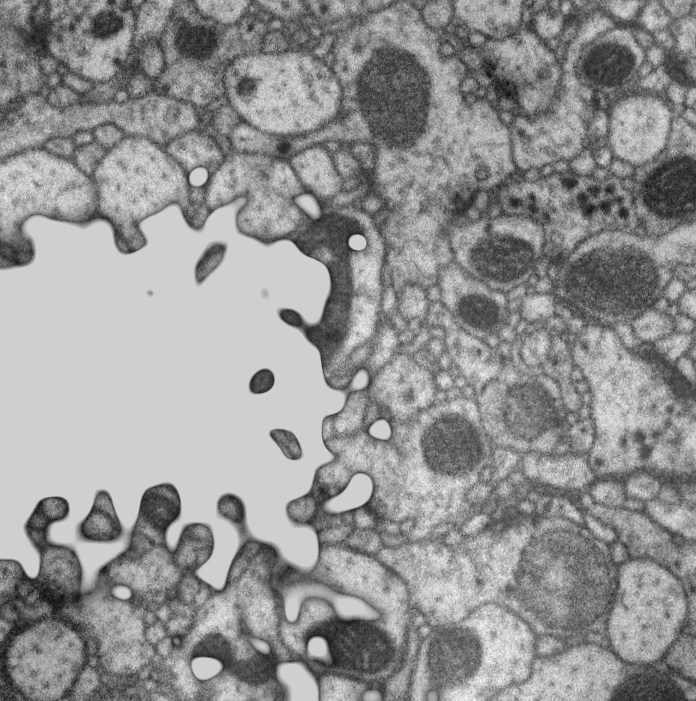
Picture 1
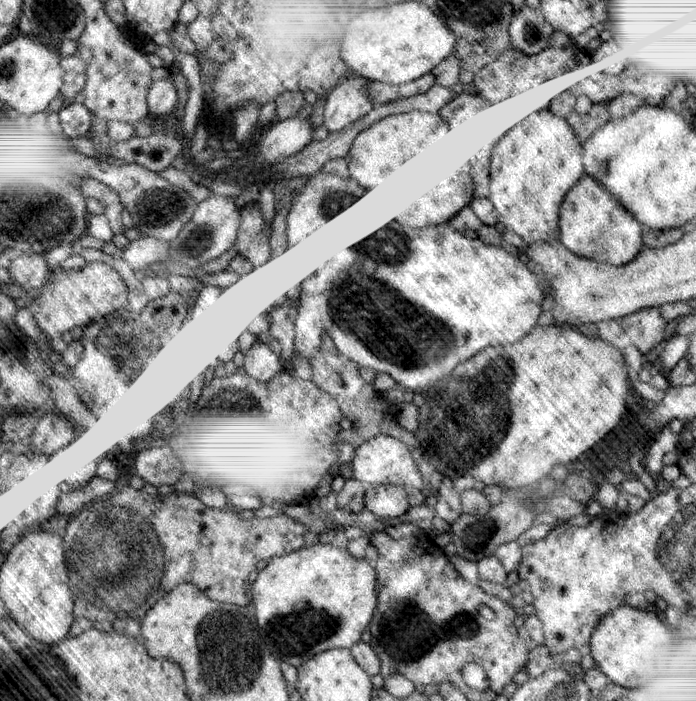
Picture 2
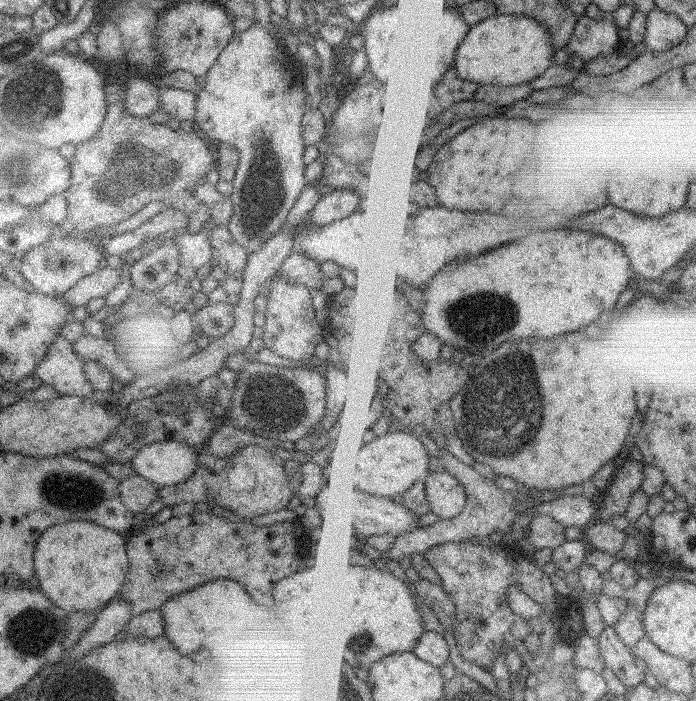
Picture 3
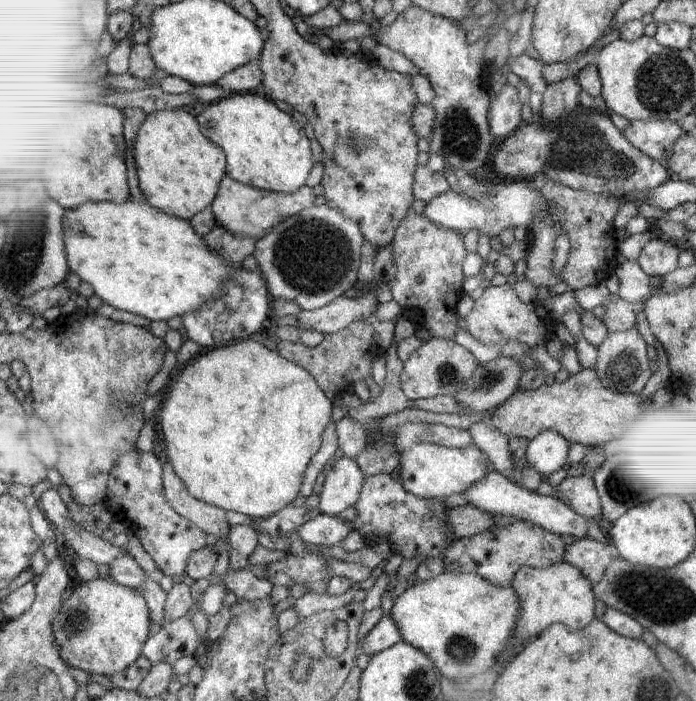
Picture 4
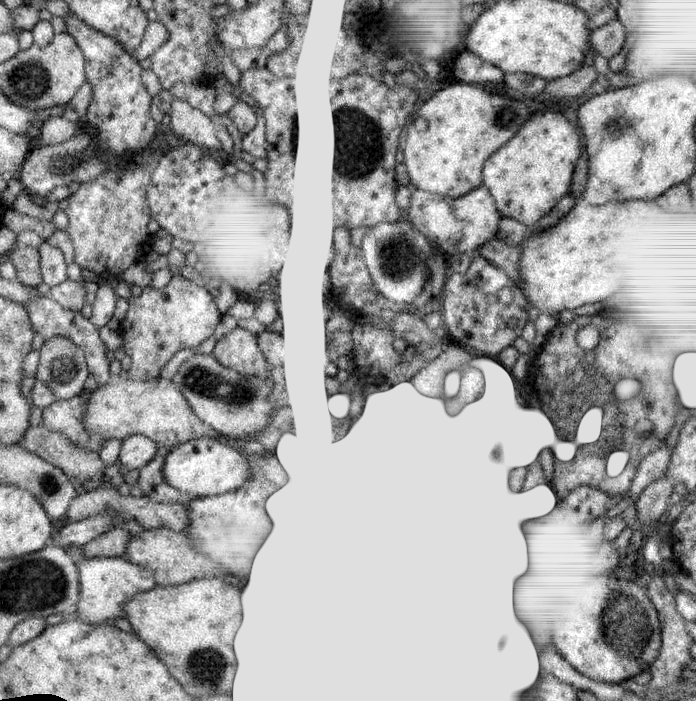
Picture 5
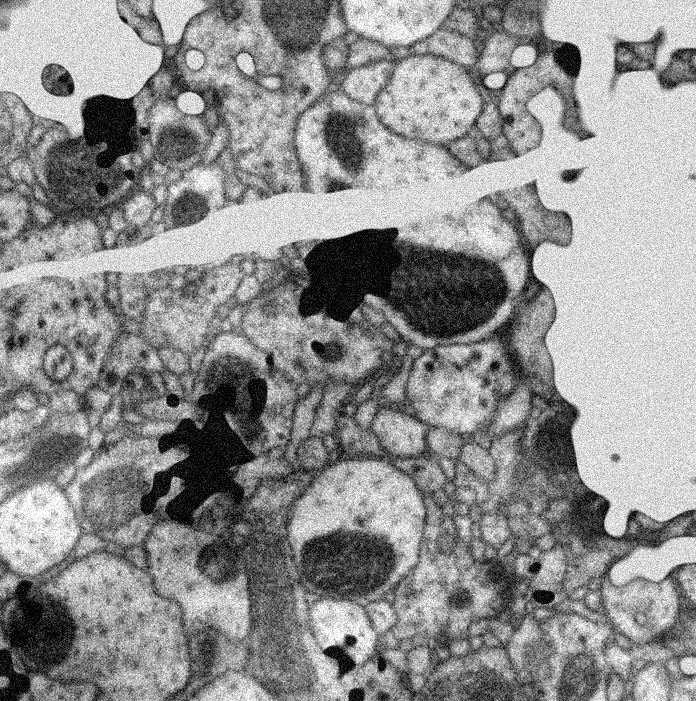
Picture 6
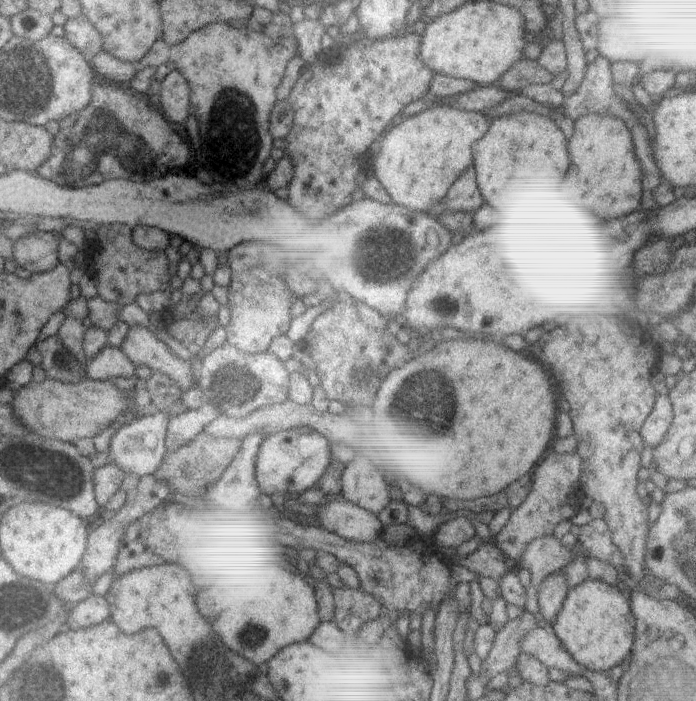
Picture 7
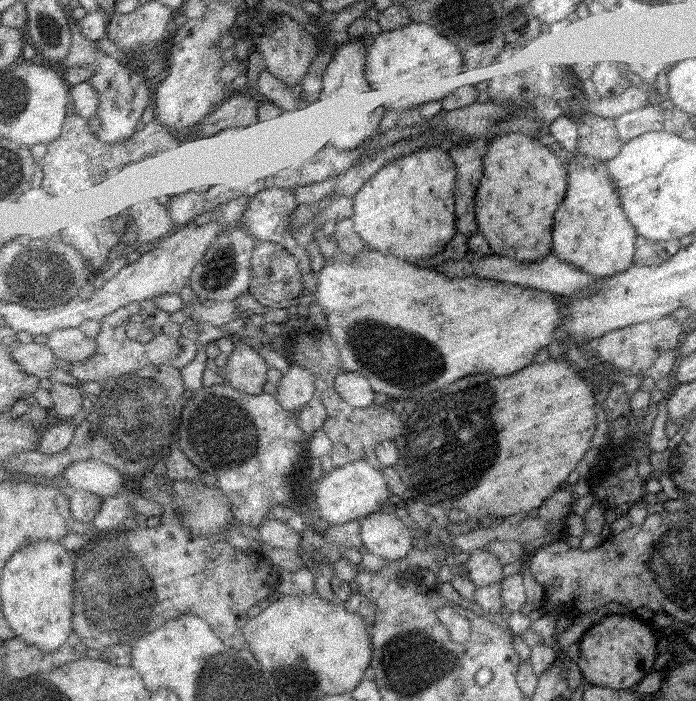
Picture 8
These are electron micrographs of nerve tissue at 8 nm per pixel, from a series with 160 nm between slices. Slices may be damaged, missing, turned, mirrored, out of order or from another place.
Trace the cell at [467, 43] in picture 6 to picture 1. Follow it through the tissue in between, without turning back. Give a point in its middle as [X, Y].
[397, 91]

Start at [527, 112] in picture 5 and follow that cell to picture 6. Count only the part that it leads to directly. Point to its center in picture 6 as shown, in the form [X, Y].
[432, 100]

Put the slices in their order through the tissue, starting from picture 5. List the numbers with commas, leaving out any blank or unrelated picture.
5, 4, 7, 3, 8, 2, 1, 6

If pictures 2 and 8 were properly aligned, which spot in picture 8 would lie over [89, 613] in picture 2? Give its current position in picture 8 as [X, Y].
[85, 642]

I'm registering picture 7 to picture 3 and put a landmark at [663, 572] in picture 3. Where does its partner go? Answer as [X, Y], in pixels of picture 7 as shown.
[584, 576]

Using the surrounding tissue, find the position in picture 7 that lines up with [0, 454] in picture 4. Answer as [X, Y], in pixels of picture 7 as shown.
[695, 454]

